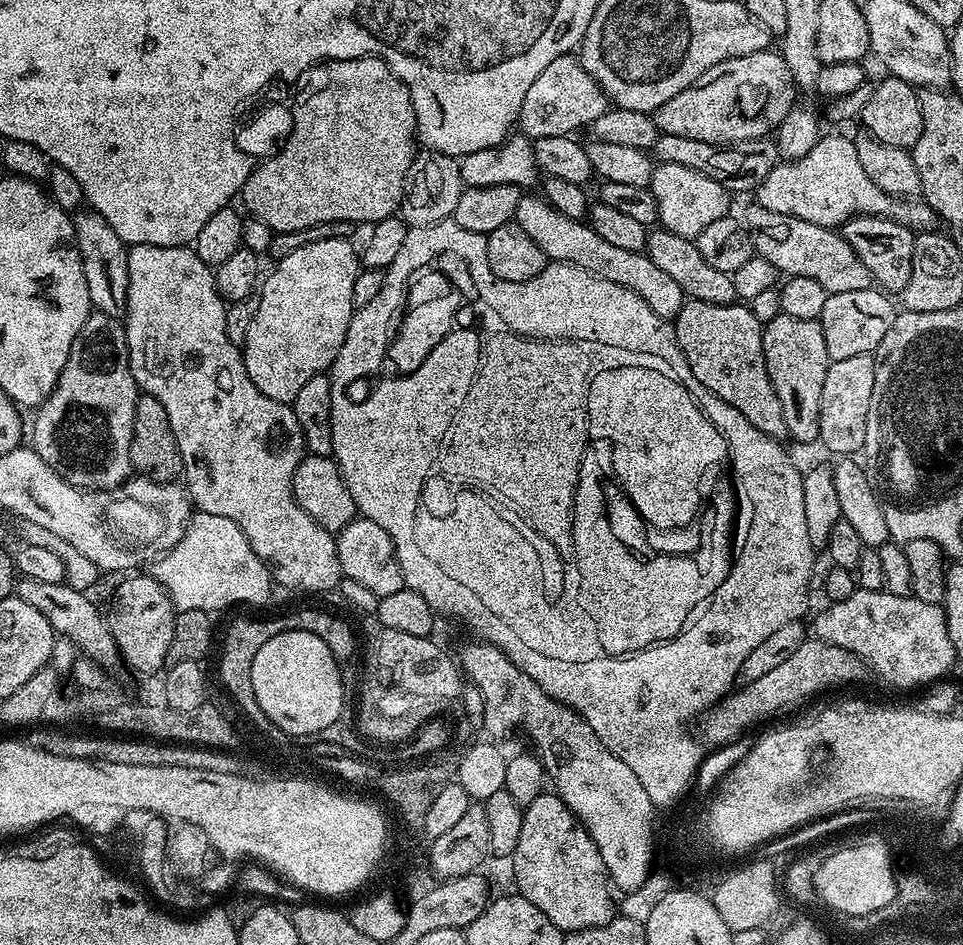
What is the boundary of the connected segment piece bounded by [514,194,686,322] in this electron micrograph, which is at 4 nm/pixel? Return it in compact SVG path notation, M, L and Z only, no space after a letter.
M521 195L516 211L516 225L543 250L549 261L558 264L573 264L587 272L593 272L596 276L606 278L610 282L618 282L618 286L626 286L658 314L658 318L669 322L675 321L676 315L682 310L686 299L682 286L669 278L661 268L654 266L650 258L644 252L631 252L613 246L611 242L605 242L599 234L594 234L591 224L584 220L575 220L550 206L543 195Z

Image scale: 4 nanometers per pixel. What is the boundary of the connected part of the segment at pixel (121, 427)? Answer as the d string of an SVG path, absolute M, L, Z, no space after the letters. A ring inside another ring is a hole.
M93 311L92 315L88 317L88 321L82 326L80 333L76 335L76 341L70 350L70 358L66 358L66 366L62 370L54 390L46 397L43 404L35 409L34 416L36 416L36 421L30 424L30 447L36 451L38 458L42 458L42 462L49 464L63 480L70 482L70 486L85 488L87 492L110 492L119 489L119 484L128 475L133 475L134 472L132 459L130 458L130 442L134 434L134 410L136 409L137 395L138 389L134 382L134 374L130 370L130 362L128 361L128 343L126 342L123 323L117 317Z

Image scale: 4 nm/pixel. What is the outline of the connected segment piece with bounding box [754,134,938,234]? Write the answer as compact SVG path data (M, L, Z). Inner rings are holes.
M821 135L819 142L802 158L776 163L770 174L766 174L766 178L762 178L762 182L756 187L754 199L759 207L774 210L774 214L790 214L794 218L802 218L802 222L814 222L814 226L827 228L839 229L853 216L887 216L890 220L905 224L916 234L931 232L938 224L936 212L929 204L925 204L923 199L891 196L874 186L866 170L862 170L862 162L858 162L855 143L844 136Z

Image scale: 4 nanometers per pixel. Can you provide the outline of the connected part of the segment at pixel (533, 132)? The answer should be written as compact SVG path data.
M575 55L559 56L534 78L526 98L522 98L522 110L518 121L521 133L532 138L554 138L555 136L572 136L579 128L587 129L602 114L608 111L610 101L605 96L598 82L586 74L586 70Z

